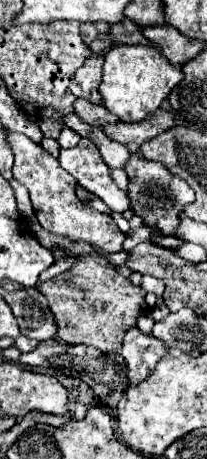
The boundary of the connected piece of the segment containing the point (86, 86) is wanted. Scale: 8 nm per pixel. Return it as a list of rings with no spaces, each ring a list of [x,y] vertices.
[[[91,54],[85,64],[75,72],[75,82],[79,86],[79,90],[73,90],[73,94],[77,98],[87,98],[93,104],[101,102],[101,94],[97,94],[97,86],[101,84],[101,70],[103,70],[103,56],[101,54]]]

